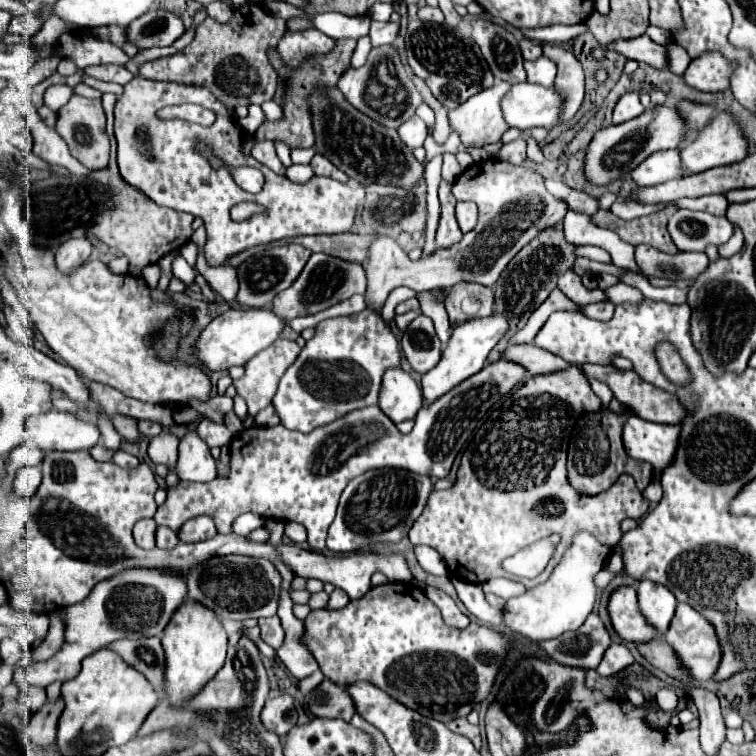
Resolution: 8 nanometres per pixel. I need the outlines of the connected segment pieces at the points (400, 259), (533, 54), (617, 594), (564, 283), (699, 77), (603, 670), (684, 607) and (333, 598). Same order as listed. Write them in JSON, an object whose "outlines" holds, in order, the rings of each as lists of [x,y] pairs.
{"outlines":[[[[488,159],[480,165],[472,165],[478,169],[464,171],[454,187],[452,193],[456,199],[468,199],[478,205],[480,221],[476,229],[466,233],[462,241],[456,247],[450,249],[438,249],[428,259],[410,261],[407,253],[390,237],[378,237],[370,247],[370,259],[366,265],[366,307],[372,311],[380,311],[386,297],[394,287],[406,285],[414,291],[426,291],[426,289],[438,289],[442,285],[450,287],[458,281],[476,281],[482,285],[494,285],[500,277],[500,273],[506,269],[506,265],[512,261],[512,257],[536,237],[536,233],[558,225],[568,205],[562,199],[554,199],[544,185],[544,177],[528,169],[524,165],[512,165],[502,159]]],[[[530,39],[520,41],[520,49],[522,49],[524,59],[530,59],[530,61],[534,61],[534,59],[538,59],[542,55],[542,45],[536,43],[536,41],[530,41]]],[[[618,587],[612,591],[608,601],[608,615],[612,627],[624,641],[644,643],[654,639],[658,633],[638,611],[638,597],[634,587]]],[[[572,269],[566,271],[560,281],[558,281],[558,287],[574,301],[574,303],[582,303],[582,305],[588,305],[588,303],[598,303],[598,301],[608,301],[606,293],[600,291],[600,289],[586,289],[582,285],[582,277],[576,275]]],[[[702,53],[690,61],[684,79],[690,87],[700,91],[726,91],[734,69],[736,63],[728,61],[720,53]]],[[[612,643],[612,645],[608,647],[608,651],[604,653],[604,659],[602,659],[602,663],[596,667],[596,671],[598,671],[598,675],[602,675],[602,677],[610,677],[610,675],[616,675],[618,671],[626,669],[626,667],[632,665],[632,663],[634,663],[634,657],[632,657],[632,653],[628,651],[628,647],[622,645],[622,643]]],[[[680,603],[676,607],[676,615],[672,619],[672,625],[666,631],[666,643],[674,649],[674,653],[680,659],[680,665],[688,671],[690,679],[694,679],[694,681],[706,681],[718,669],[718,663],[720,663],[720,643],[718,643],[716,631],[688,603]]],[[[334,589],[334,593],[330,595],[330,601],[328,601],[328,609],[342,609],[348,603],[350,603],[348,593],[344,593],[344,589]]]]}

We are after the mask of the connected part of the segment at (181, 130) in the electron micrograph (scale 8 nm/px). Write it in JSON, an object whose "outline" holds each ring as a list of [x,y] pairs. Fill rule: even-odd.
{"outline":[[[134,77],[124,85],[124,95],[114,107],[116,123],[114,133],[118,141],[118,167],[124,181],[136,185],[152,201],[162,207],[176,211],[186,211],[202,217],[208,233],[206,261],[210,267],[224,265],[230,257],[256,247],[268,245],[280,239],[300,237],[300,235],[334,235],[352,231],[352,221],[364,201],[364,187],[354,187],[350,183],[340,183],[330,177],[312,177],[308,183],[294,183],[284,175],[278,175],[258,163],[252,157],[242,155],[244,131],[230,117],[228,109],[202,87],[190,87],[180,83],[150,81],[144,77]],[[196,103],[216,113],[216,121],[210,127],[202,127],[188,121],[160,121],[156,111],[168,105]],[[194,141],[206,141],[214,155],[226,163],[226,167],[256,167],[264,173],[264,187],[260,193],[246,193],[232,179],[232,169],[212,169],[208,159],[194,149]],[[242,201],[252,201],[266,207],[266,215],[252,215],[246,221],[232,221],[230,207]]]}

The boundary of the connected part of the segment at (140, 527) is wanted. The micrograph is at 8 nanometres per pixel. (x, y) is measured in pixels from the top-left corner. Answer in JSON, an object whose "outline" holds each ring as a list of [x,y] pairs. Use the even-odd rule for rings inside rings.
{"outline":[[[140,519],[140,521],[134,525],[136,545],[140,545],[142,549],[154,549],[154,547],[156,547],[156,543],[154,543],[154,533],[156,533],[156,523],[154,523],[154,519]]]}

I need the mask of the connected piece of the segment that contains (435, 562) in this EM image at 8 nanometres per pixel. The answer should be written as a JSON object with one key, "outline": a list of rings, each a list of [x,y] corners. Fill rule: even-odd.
{"outline":[[[418,545],[418,547],[414,547],[414,552],[418,563],[420,563],[420,567],[426,573],[432,573],[432,575],[448,575],[448,567],[446,567],[444,559],[438,555],[436,549]]]}

